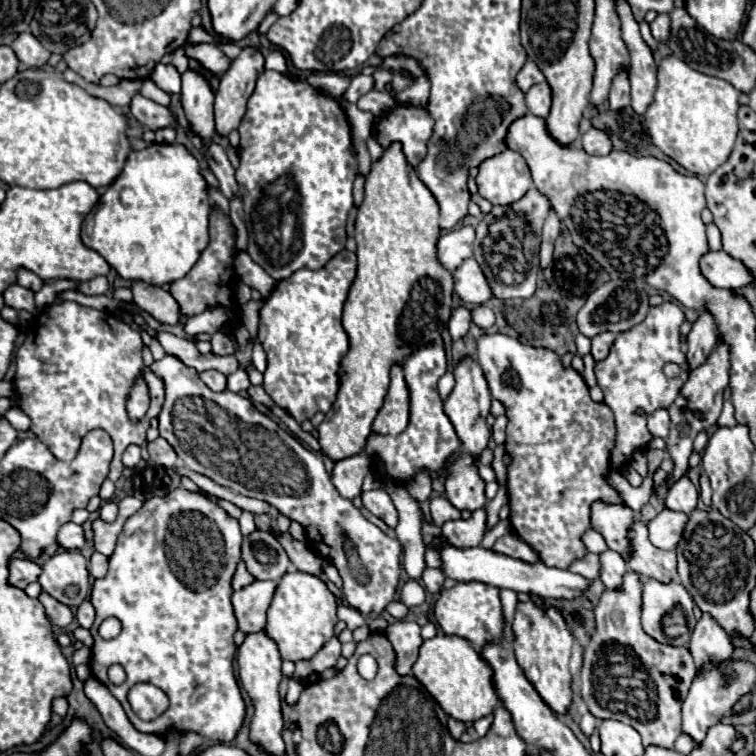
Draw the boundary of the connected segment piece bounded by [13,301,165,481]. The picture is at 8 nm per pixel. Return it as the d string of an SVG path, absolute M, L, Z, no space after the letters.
M61 301L47 307L43 313L37 315L37 333L39 335L27 335L25 343L15 353L17 373L13 379L15 385L15 403L21 407L21 411L31 419L31 431L41 439L51 453L57 459L69 461L75 457L81 439L91 429L103 429L111 435L115 445L115 455L111 461L109 479L117 481L123 473L121 455L129 445L145 445L145 431L150 427L150 421L161 413L163 401L165 401L165 385L161 377L155 373L145 373L145 379L149 383L149 395L151 395L151 407L145 415L145 419L137 425L133 425L125 411L125 397L135 381L137 371L143 369L143 357L141 357L141 335L131 325L117 319L117 331L109 325L109 315L105 311L97 311L91 307L83 307L75 301Z

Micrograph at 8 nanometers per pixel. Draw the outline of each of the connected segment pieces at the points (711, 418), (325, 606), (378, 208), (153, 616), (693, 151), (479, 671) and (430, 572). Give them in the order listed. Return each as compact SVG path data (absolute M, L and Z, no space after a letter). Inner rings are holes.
M717 345L715 351L709 355L707 363L703 363L701 367L697 367L695 371L689 373L687 383L681 387L681 393L677 397L677 401L673 401L673 405L667 409L669 417L671 417L671 429L669 429L669 443L667 443L667 455L673 459L673 471L667 475L667 479L663 481L667 487L671 487L677 479L681 479L689 465L689 457L693 453L693 441L695 437L705 431L711 429L719 415L721 415L721 405L723 405L723 391L729 385L729 357L727 357L727 345Z
M289 571L277 583L275 597L267 611L265 633L277 643L283 659L309 659L333 637L333 627L337 623L335 609L335 595L329 591L321 577L303 571Z
M391 143L381 159L373 161L365 181L365 197L357 213L355 241L357 241L357 277L351 285L345 309L343 327L349 335L351 349L341 363L341 389L333 403L333 417L317 427L321 455L333 463L359 455L371 435L371 423L383 405L383 397L389 387L389 369L393 363L403 363L413 349L423 343L441 339L441 325L451 317L453 279L447 269L437 265L435 243L439 237L439 205L433 193L423 185L413 165L401 151L401 143Z
M181 487L165 497L147 499L143 507L127 519L123 533L117 539L115 553L109 559L105 579L97 579L91 589L91 603L97 611L91 627L91 635L95 639L91 673L121 701L127 717L139 731L195 731L207 739L229 743L243 725L245 703L233 673L233 659L237 651L233 635L237 631L237 621L231 607L231 577L241 559L241 543L243 535L237 519L227 513L223 515L223 509L213 505L205 495L191 493ZM107 617L117 617L123 623L123 631L115 639L103 639L99 635L99 625ZM115 663L119 663L127 673L127 679L121 685L113 685L107 677L107 669ZM143 681L163 689L171 701L169 709L159 719L141 721L127 701L129 689Z
M669 55L657 67L655 99L645 111L651 141L689 173L711 175L723 165L737 137L739 93L727 81L689 69L681 59Z
M437 633L433 639L421 645L417 665L413 665L413 675L425 685L425 689L437 699L445 713L463 723L473 723L495 711L499 705L499 695L493 685L493 669L481 657L471 643L457 635Z
M427 567L427 569L423 571L423 577L421 577L421 581L425 583L425 589L427 589L427 591L431 591L431 593L437 593L437 591L443 587L445 575L441 573L441 569L431 569L431 567Z

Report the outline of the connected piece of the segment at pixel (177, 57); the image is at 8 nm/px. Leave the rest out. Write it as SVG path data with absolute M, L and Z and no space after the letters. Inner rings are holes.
M183 47L172 53L172 64L175 65L181 75L188 69L189 58L186 56Z

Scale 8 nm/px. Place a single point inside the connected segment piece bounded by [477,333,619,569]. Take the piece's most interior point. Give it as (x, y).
(561, 441)

